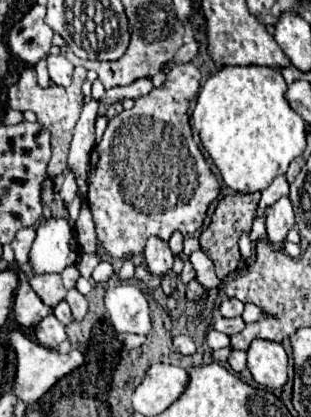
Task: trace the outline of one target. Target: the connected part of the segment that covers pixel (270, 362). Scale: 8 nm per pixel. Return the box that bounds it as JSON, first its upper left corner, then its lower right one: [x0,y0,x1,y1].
[248,339,288,389]

